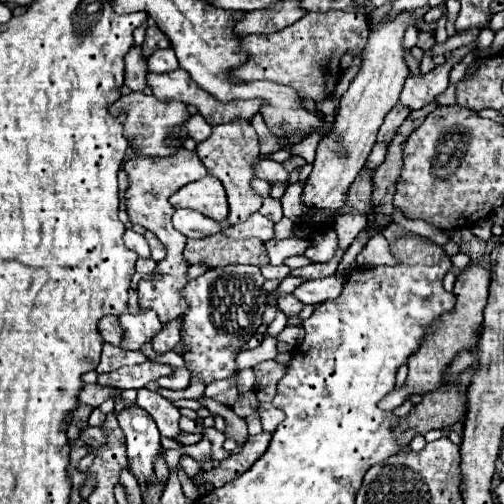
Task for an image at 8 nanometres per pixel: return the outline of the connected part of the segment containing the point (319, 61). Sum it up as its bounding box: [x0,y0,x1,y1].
[229,11,369,103]

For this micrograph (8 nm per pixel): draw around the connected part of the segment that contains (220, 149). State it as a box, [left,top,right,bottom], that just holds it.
[195,119,263,225]

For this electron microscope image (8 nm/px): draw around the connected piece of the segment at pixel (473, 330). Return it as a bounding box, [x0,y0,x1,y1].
[379,265,491,409]

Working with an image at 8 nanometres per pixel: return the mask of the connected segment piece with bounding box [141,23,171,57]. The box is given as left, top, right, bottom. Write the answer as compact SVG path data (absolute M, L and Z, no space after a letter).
M151 23L151 25L147 27L147 35L145 35L145 41L143 41L143 45L141 45L143 55L149 57L153 51L165 49L165 47L171 47L171 45L169 45L169 39L161 33L161 29L159 29L155 23Z

